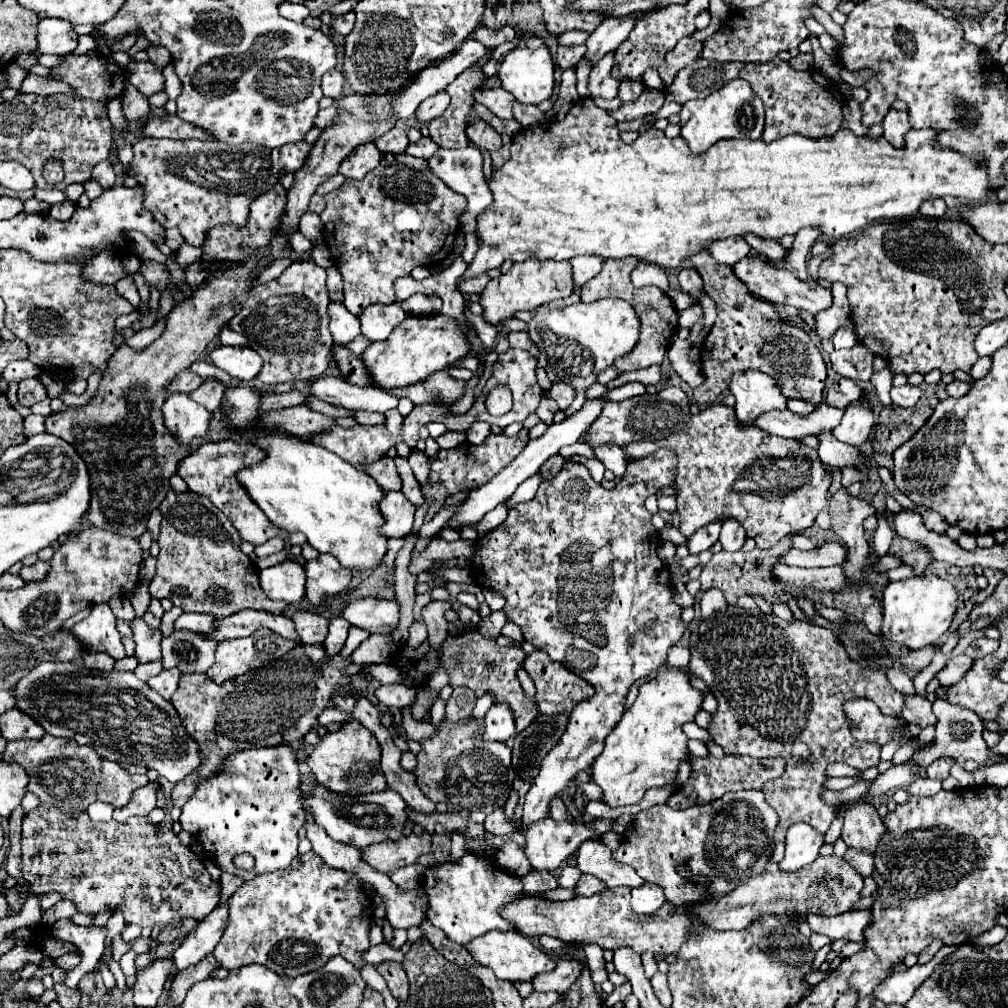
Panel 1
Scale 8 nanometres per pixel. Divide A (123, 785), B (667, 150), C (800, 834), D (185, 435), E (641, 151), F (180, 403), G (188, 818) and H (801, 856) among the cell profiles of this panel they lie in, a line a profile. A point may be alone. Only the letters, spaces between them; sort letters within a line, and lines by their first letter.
A
B E
C H
D F
G

